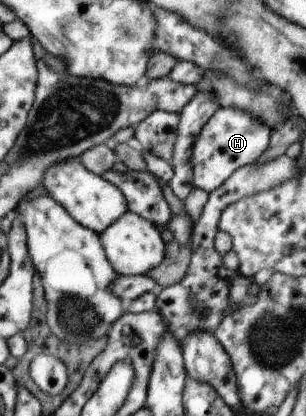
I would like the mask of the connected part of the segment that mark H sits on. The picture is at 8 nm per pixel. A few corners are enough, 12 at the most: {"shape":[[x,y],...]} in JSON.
{"shape":[[217,108],[194,141],[191,185],[208,193],[261,158],[270,129]]}

